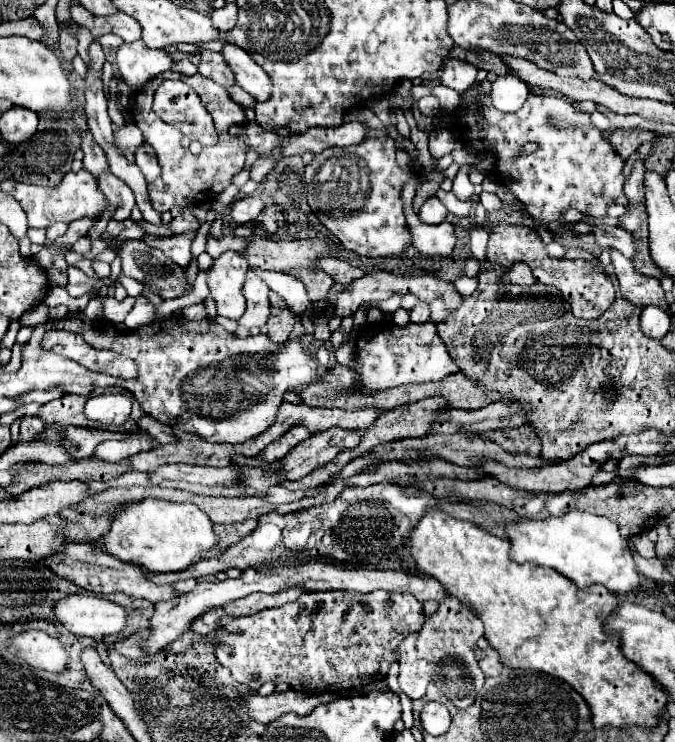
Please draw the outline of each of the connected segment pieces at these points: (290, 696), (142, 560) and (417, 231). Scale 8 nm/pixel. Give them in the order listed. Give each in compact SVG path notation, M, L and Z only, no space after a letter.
M287 690L287 692L273 692L269 696L259 696L253 694L247 698L249 714L261 724L269 724L275 718L281 718L283 714L297 714L297 716L307 716L311 710L327 702L329 694L307 694L307 692L297 692L297 690Z
M145 498L141 502L129 502L125 510L115 516L111 532L99 540L99 546L107 554L151 572L181 572L193 566L201 554L217 542L219 536L213 532L211 518L197 506Z
M407 216L407 224L411 228L413 246L423 256L449 256L455 246L455 232L449 222L441 224L425 224L419 220L419 216Z

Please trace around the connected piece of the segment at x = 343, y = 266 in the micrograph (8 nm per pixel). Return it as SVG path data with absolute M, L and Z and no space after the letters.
M323 258L319 260L319 268L323 272L327 272L335 282L339 284L347 284L347 282L353 282L355 278L361 278L363 274L367 274L363 268L357 268L357 266L351 266L349 262L345 260L339 260L339 258Z

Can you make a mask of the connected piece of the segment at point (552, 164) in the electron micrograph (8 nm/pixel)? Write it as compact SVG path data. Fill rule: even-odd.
M481 94L481 100L475 102L475 104L465 106L465 112L461 112L461 114L467 114L465 130L467 130L467 142L469 142L469 146L473 146L477 150L477 140L481 142L485 154L495 160L495 168L503 176L502 179L507 180L500 181L500 183L511 188L510 190L515 196L529 206L529 210L531 210L529 214L533 218L541 220L543 224L551 224L551 222L557 222L561 212L567 210L567 208L577 208L579 212L587 214L591 218L603 218L603 216L607 216L607 206L611 206L611 204L623 204L623 206L627 206L627 198L623 194L623 182L625 182L625 178L621 174L623 160L615 154L615 150L609 144L609 140L603 138L601 130L597 130L591 124L589 114L575 112L571 108L571 104L567 100L563 100L563 98L541 96L541 94L533 94L523 104L523 110L525 112L513 112L513 114L499 112L499 110L495 110L489 104L489 98ZM507 130L529 130L529 132L525 132L519 142L513 142L507 148ZM525 142L537 142L539 144L537 152L533 152L529 156L519 156L517 150Z

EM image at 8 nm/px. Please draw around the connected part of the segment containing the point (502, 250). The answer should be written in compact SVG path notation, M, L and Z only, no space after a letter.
M499 222L491 228L487 260L511 266L515 262L541 260L545 256L545 244L537 230L527 226L513 226L507 222Z

